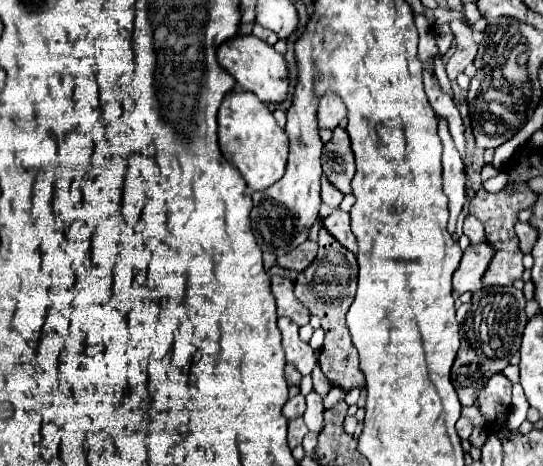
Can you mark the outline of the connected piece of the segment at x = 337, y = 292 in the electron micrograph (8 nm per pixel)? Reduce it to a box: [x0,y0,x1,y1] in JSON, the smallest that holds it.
[294,225,366,391]

